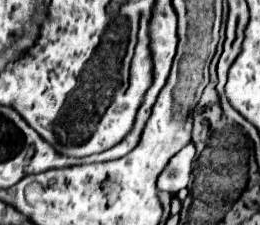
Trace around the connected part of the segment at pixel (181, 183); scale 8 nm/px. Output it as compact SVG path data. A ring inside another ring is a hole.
M194 145L184 147L158 177L158 189L178 193L180 189L188 187L194 169L194 159L196 159L196 147Z

